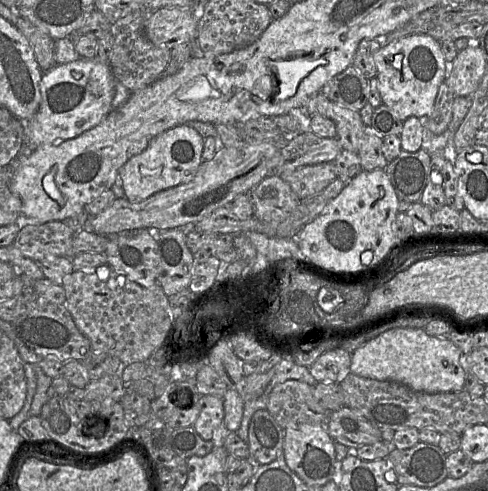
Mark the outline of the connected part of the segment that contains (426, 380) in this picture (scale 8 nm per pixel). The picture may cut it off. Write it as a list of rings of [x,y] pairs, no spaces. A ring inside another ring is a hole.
[[[393,328],[351,354],[350,372],[365,378],[398,382],[416,392],[459,392],[465,384],[461,354],[461,350],[448,338],[431,336],[423,328]]]

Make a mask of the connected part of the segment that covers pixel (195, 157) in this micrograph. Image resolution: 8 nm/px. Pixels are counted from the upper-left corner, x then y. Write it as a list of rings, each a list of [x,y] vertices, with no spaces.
[[[178,125],[154,137],[148,147],[132,156],[119,170],[125,198],[141,202],[152,195],[190,181],[202,164],[204,138],[189,125]]]

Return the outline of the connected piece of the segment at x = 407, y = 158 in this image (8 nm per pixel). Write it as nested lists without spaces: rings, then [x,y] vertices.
[[[422,148],[415,153],[402,150],[385,168],[398,198],[411,203],[420,200],[431,170],[431,154]]]

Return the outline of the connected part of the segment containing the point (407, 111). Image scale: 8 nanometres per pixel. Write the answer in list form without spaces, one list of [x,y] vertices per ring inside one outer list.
[[[429,35],[405,36],[383,44],[374,54],[374,60],[382,103],[390,108],[400,121],[405,121],[409,117],[427,118],[449,69],[441,42]]]

